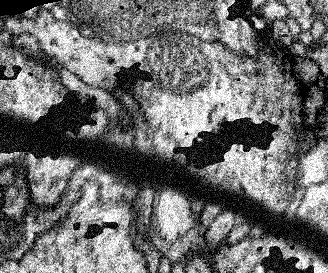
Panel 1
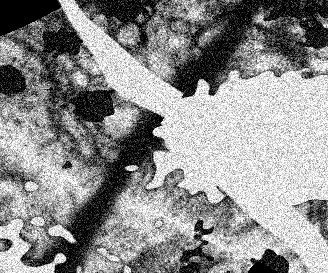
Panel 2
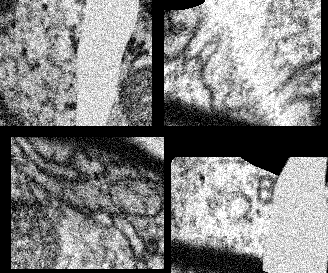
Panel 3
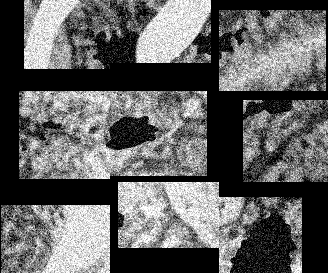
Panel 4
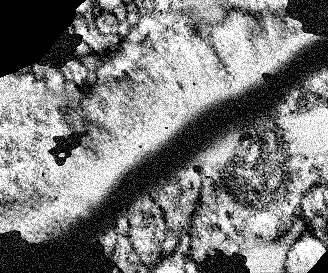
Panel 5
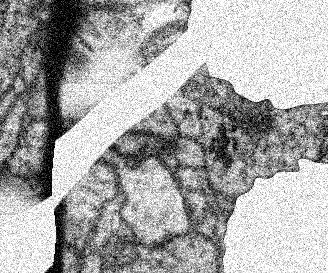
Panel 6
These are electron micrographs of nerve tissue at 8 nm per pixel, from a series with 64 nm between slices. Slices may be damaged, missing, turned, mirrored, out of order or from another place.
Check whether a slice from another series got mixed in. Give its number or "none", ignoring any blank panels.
none

